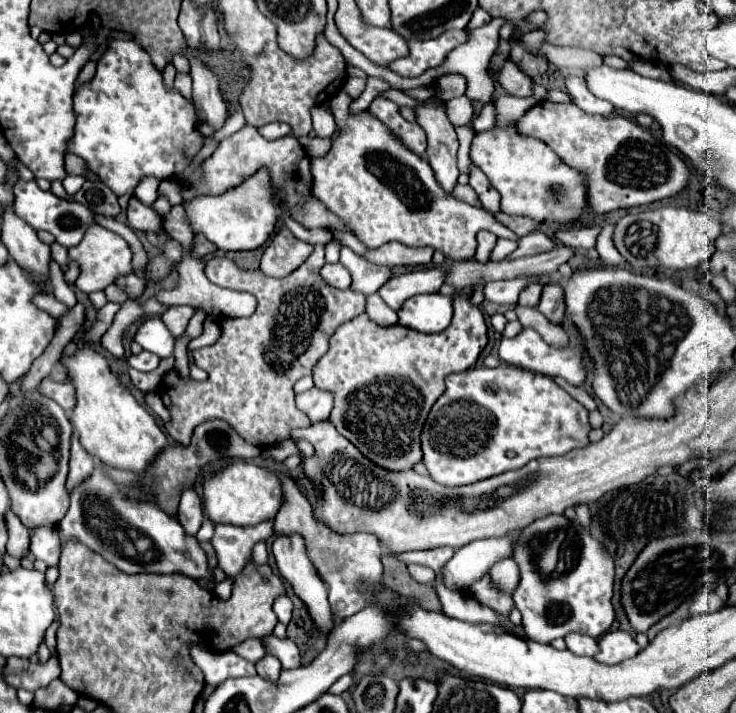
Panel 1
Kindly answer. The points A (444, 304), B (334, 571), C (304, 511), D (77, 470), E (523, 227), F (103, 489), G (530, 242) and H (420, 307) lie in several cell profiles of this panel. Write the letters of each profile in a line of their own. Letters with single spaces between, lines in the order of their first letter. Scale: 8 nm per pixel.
A H
B C
D
E
F
G

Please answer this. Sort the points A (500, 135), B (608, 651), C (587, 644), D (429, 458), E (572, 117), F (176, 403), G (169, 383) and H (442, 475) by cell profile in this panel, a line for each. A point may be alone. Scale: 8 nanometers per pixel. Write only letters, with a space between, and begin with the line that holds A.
A
B
C
D H
E
F G

